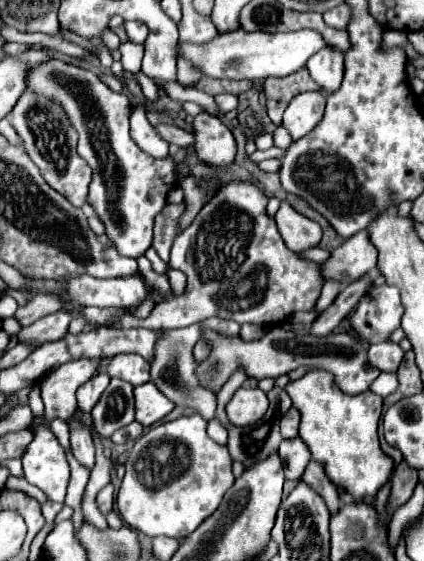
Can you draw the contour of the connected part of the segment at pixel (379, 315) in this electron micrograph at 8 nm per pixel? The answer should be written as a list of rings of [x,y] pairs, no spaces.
[[[378,285],[360,299],[352,315],[352,329],[368,343],[380,343],[400,327],[402,313],[404,307],[398,289],[392,285]]]

